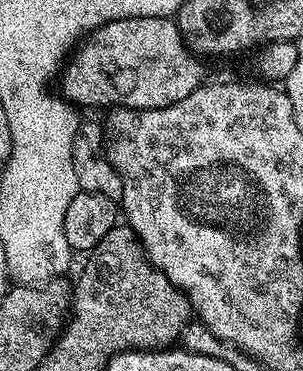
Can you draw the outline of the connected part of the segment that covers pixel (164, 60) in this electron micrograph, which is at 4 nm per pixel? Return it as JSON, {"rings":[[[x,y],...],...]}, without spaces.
{"rings":[[[131,17],[130,19],[118,19],[111,21],[105,25],[100,25],[83,38],[77,44],[74,52],[67,58],[66,64],[62,69],[62,76],[59,78],[60,89],[64,100],[72,102],[77,107],[89,105],[90,108],[96,109],[99,105],[108,105],[107,107],[119,107],[121,109],[161,109],[162,107],[170,107],[174,103],[178,103],[182,99],[186,99],[186,95],[190,95],[199,85],[205,80],[204,69],[201,58],[193,53],[184,43],[184,37],[180,34],[180,28],[176,26],[175,20],[172,17]]]}

